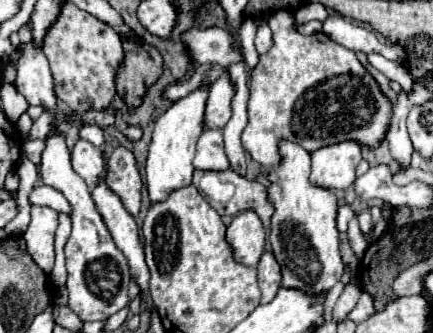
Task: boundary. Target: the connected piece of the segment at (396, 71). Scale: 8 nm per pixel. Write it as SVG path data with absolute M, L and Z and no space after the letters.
M375 52L367 54L367 60L369 60L371 66L375 66L377 70L381 70L389 80L395 80L395 82L399 82L405 90L411 90L411 76L409 76L407 68L403 68L403 64L391 62L391 60L383 58L381 54L375 54Z

